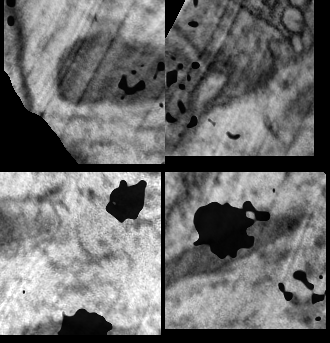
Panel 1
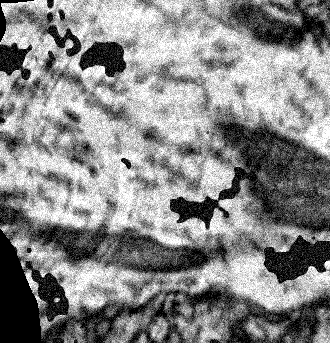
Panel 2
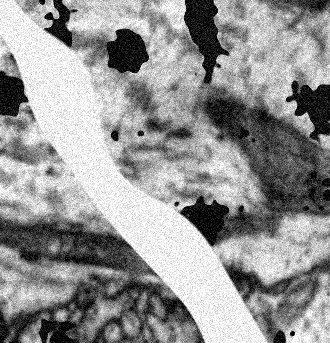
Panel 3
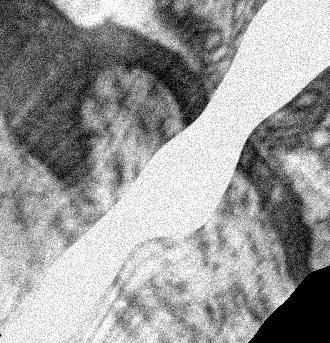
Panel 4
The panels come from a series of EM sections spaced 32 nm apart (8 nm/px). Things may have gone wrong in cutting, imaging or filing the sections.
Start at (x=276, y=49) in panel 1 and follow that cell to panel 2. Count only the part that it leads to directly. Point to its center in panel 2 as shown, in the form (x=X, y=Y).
(x=184, y=305)

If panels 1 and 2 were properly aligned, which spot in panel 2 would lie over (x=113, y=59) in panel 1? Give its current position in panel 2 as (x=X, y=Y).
(x=291, y=194)

